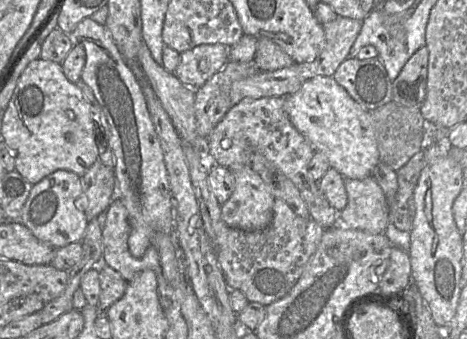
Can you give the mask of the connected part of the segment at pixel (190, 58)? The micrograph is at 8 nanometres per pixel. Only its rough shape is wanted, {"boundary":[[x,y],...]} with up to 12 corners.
{"boundary":[[202,44],[180,54],[174,74],[197,89],[227,62],[228,47]]}

